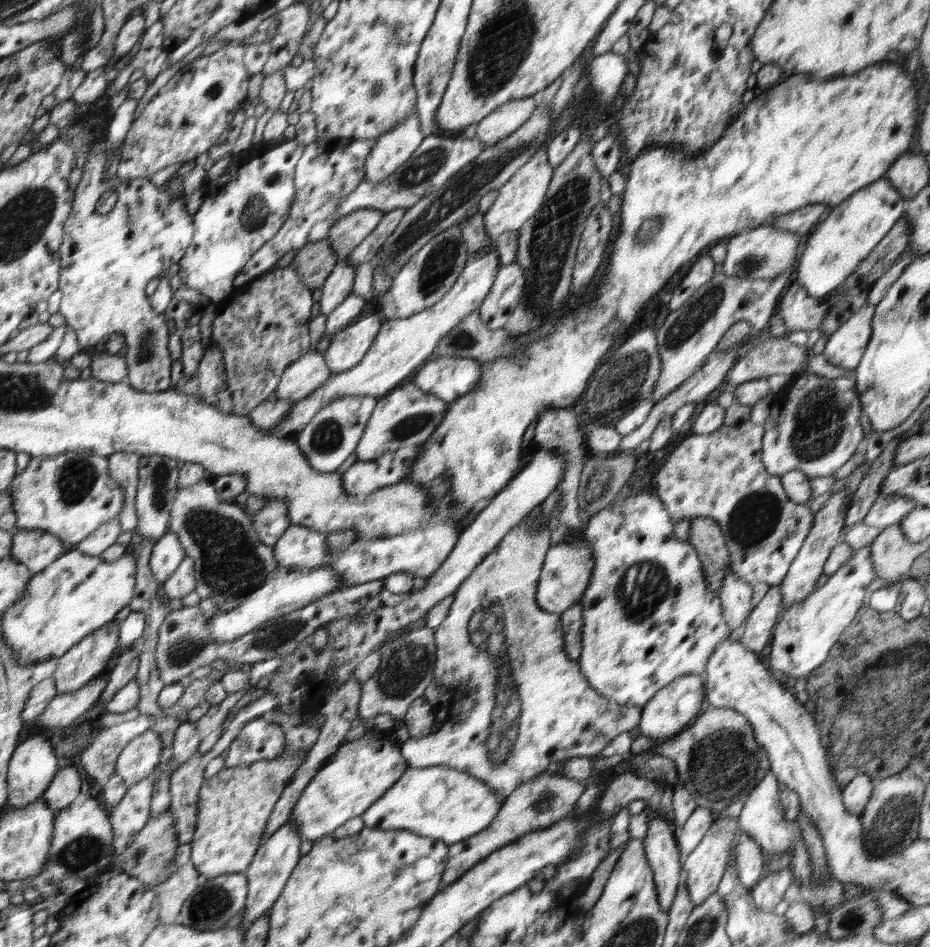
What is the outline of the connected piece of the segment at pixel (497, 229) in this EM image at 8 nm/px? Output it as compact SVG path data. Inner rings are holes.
M545 141L544 146L536 152L532 159L499 189L493 206L483 214L486 235L493 241L506 232L520 229L528 220L533 219L534 214L544 205L554 172L553 166L549 163L548 146L545 146L548 142L550 141Z

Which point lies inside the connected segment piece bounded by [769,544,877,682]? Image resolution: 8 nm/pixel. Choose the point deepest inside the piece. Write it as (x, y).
(806, 631)

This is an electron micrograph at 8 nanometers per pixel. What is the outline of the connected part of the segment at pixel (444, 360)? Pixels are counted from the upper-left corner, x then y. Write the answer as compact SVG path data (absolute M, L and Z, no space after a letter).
M438 357L423 365L422 370L412 378L412 381L418 385L418 388L422 389L422 392L432 393L434 396L451 403L459 396L470 392L478 384L482 363L483 361L474 358Z

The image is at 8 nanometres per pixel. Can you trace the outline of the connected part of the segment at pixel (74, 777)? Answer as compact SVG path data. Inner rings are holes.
M73 765L67 766L58 773L44 798L48 799L50 806L59 813L74 804L82 794L82 788L84 788L84 782L82 782L80 770Z

